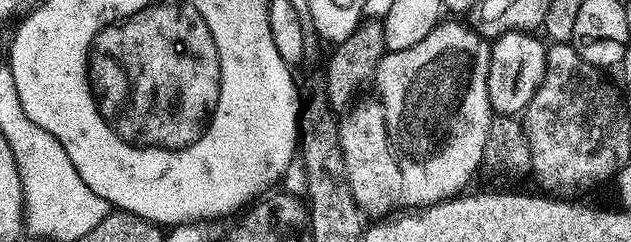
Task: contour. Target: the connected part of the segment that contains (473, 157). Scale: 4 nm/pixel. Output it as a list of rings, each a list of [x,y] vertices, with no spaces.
[[[448,20],[440,21],[438,26],[433,28],[433,32],[429,32],[429,36],[425,36],[425,40],[421,40],[417,44],[413,44],[413,48],[405,48],[404,50],[392,50],[384,53],[383,59],[379,61],[379,67],[375,69],[375,76],[373,79],[373,87],[375,86],[375,98],[367,98],[363,103],[360,101],[358,104],[350,107],[347,119],[342,119],[339,122],[339,139],[341,140],[341,152],[345,156],[345,172],[347,173],[347,179],[349,180],[349,188],[353,192],[353,196],[357,200],[359,209],[363,211],[364,215],[371,216],[371,214],[381,214],[377,216],[391,216],[396,212],[411,212],[416,208],[426,208],[428,206],[434,206],[437,202],[446,202],[449,198],[454,198],[460,192],[468,189],[467,181],[475,174],[475,169],[480,169],[483,166],[483,153],[485,152],[485,136],[489,136],[489,124],[493,117],[493,111],[489,104],[489,88],[487,87],[487,81],[489,80],[489,60],[491,59],[491,42],[488,39],[481,37],[473,28],[462,26],[462,21],[451,20],[455,22],[447,22]]]

